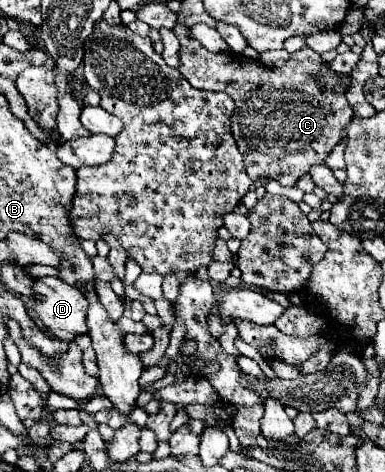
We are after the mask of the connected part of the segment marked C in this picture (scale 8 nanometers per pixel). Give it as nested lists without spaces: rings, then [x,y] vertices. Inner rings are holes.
[[[175,25],[173,33],[181,43],[179,51],[179,73],[195,87],[203,91],[223,91],[235,99],[235,113],[231,117],[231,133],[241,155],[253,161],[253,169],[265,171],[265,177],[277,179],[281,185],[293,187],[299,177],[307,175],[313,165],[323,165],[331,149],[341,141],[343,129],[351,123],[353,113],[341,91],[327,91],[317,87],[311,79],[315,75],[321,57],[311,49],[303,47],[293,53],[291,61],[283,67],[265,67],[247,59],[245,55],[233,53],[209,53],[197,39],[191,39],[191,31],[185,25]]]

